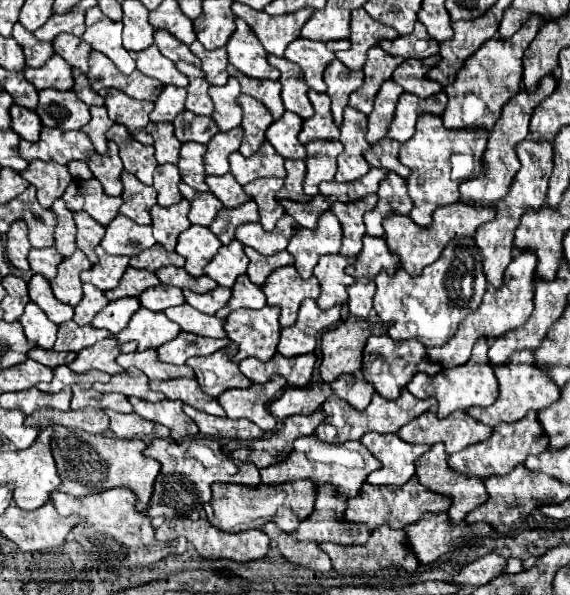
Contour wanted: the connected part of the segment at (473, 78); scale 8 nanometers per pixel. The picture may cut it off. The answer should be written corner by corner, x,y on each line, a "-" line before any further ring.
531,16
509,40
491,38
473,56
465,60
457,78
445,88
447,98
449,98
447,108
441,116
445,128
449,130
463,130
463,128
493,130
493,124
501,116
503,104
521,90
523,52
527,50
531,40
537,36
541,24
543,20
539,16

